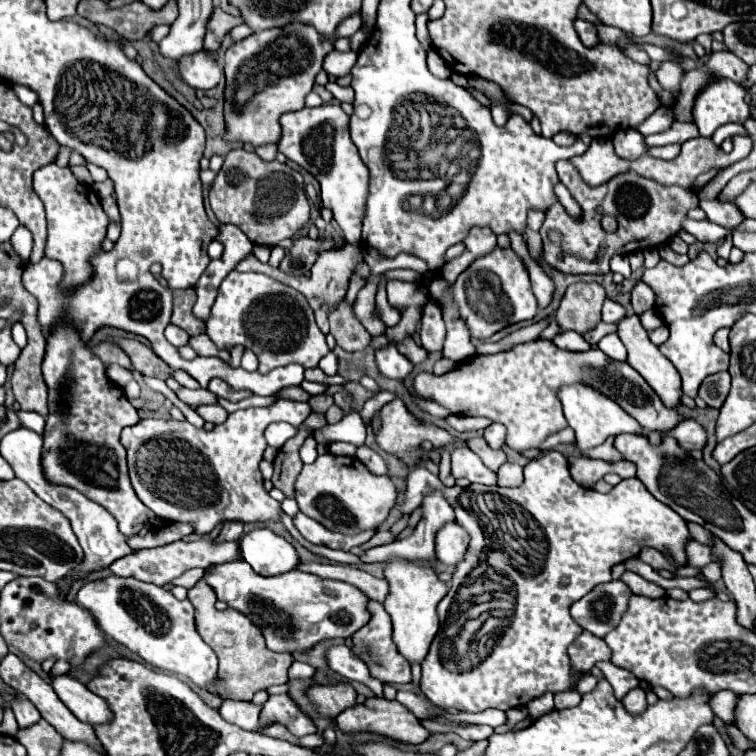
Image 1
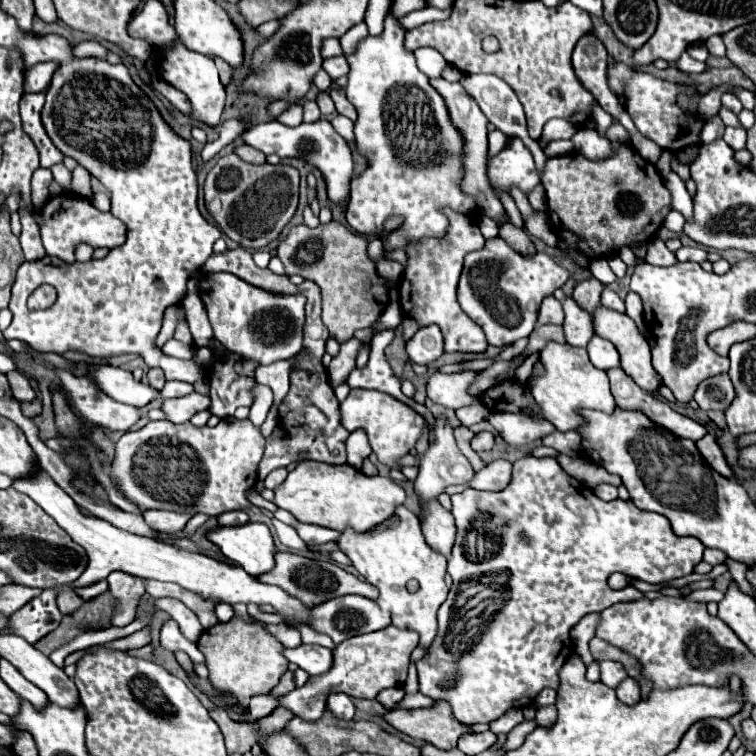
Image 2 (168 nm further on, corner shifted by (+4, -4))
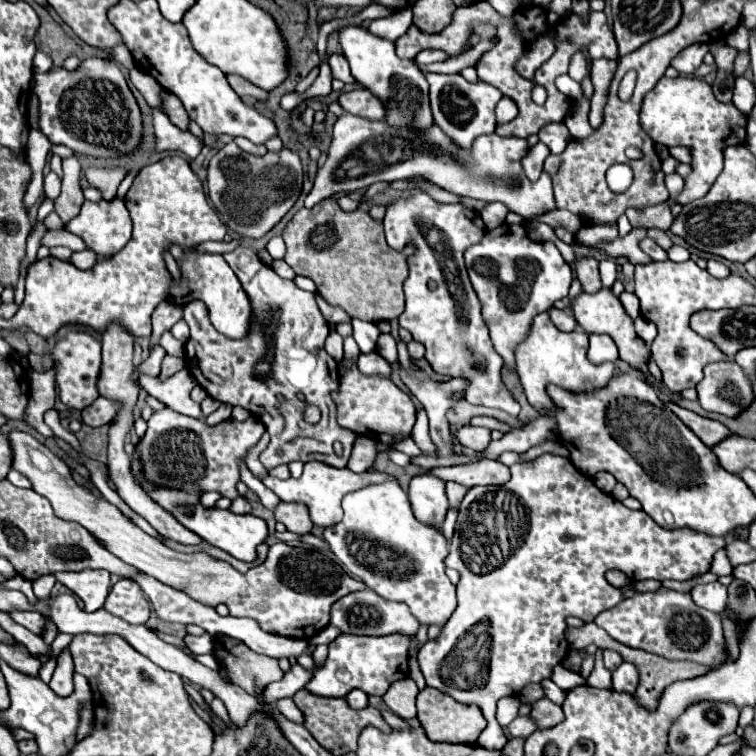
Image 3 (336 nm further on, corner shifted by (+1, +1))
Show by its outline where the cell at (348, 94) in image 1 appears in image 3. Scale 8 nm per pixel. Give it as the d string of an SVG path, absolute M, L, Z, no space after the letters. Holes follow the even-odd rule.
M353 89L349 93L343 93L339 97L339 103L347 113L367 117L373 121L385 119L385 105L369 89Z

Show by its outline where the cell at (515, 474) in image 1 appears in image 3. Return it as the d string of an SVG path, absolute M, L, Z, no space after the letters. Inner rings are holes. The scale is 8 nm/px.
M481 459L459 467L439 467L433 469L433 475L443 481L455 481L467 489L475 485L503 485L511 477L505 465L491 459Z

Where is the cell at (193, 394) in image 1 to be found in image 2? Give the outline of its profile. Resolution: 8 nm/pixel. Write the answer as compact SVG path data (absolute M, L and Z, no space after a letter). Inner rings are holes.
M58 370L58 378L62 380L62 386L72 396L72 402L82 414L84 420L102 424L102 428L108 430L130 430L148 410L162 408L162 398L146 404L144 408L136 408L130 404L122 404L100 392L88 378L76 378L74 374L66 370Z

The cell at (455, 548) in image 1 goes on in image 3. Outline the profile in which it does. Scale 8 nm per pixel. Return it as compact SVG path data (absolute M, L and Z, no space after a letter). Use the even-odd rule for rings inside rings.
M429 471L415 475L409 483L409 501L419 521L429 523L433 527L441 527L447 515L445 481L437 479L435 475L429 475Z

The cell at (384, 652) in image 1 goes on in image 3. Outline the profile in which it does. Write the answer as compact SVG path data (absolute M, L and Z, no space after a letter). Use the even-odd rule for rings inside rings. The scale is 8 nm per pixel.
M339 635L329 643L329 657L323 667L319 667L313 679L305 685L307 691L321 697L345 697L353 689L361 689L367 695L385 695L389 685L397 679L405 679L407 671L407 649L411 639L405 635L385 635L385 637L359 637L359 635Z

